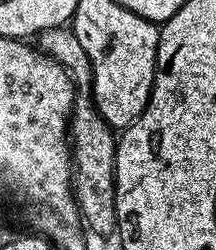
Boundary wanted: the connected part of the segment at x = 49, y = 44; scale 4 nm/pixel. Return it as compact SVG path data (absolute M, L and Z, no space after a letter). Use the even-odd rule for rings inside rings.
M71 27L47 29L38 35L38 48L41 53L53 57L59 65L68 73L72 80L72 86L76 88L74 103L72 104L72 116L70 118L70 152L72 155L72 191L76 208L80 211L81 221L88 218L92 229L99 233L106 233L112 228L112 218L116 216L116 142L117 134L112 126L102 119L102 115L96 106L96 100L92 98L92 68L90 67L90 55L86 55L78 35L74 35Z

